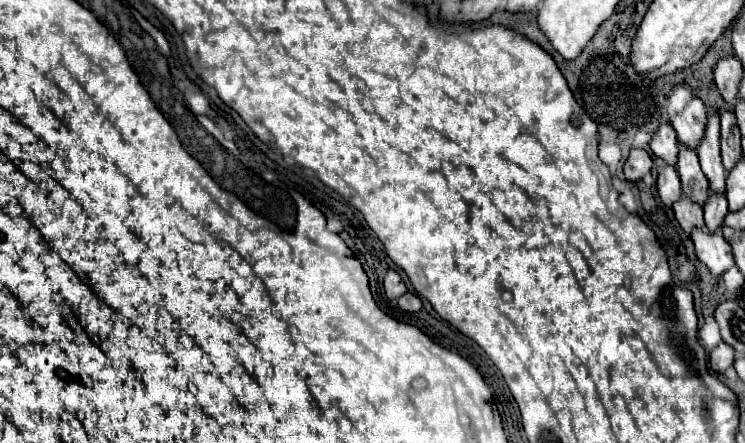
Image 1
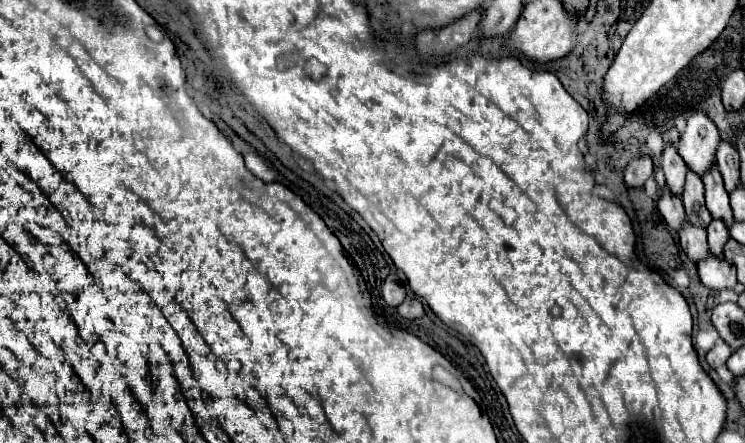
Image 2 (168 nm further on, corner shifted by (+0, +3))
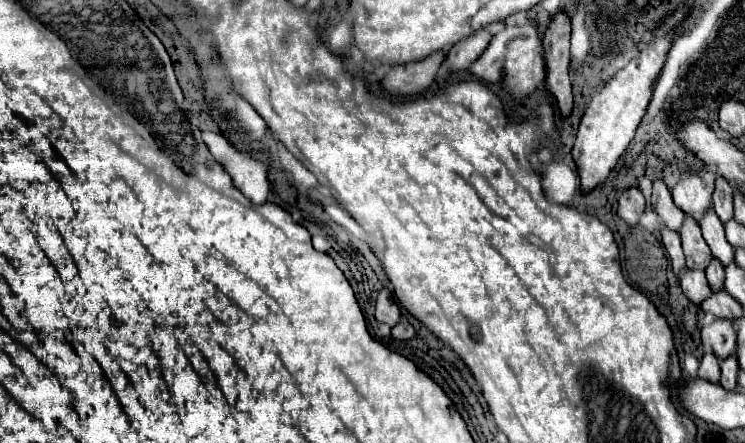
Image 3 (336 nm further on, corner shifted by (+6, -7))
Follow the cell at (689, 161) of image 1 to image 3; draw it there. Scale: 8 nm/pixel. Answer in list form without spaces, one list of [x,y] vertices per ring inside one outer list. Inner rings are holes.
[[[686,215],[682,227],[680,227],[680,237],[682,237],[682,247],[686,255],[686,265],[688,267],[702,267],[706,269],[706,263],[710,261],[712,253],[710,247],[706,245],[700,225],[692,215]]]

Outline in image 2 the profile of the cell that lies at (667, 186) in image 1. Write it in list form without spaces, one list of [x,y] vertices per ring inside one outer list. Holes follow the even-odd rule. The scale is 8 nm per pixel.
[[[664,191],[664,195],[658,199],[658,211],[662,213],[670,229],[680,229],[680,225],[684,225],[686,221],[686,213],[680,197],[674,197],[670,191]]]

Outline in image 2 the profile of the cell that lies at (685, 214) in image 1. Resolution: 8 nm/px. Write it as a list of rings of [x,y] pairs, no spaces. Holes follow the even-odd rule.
[[[686,223],[680,229],[680,247],[688,255],[690,261],[698,263],[704,257],[708,257],[708,241],[706,241],[706,229],[698,229],[690,223]]]

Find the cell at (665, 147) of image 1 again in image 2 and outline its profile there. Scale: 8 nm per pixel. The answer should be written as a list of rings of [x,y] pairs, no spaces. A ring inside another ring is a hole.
[[[672,145],[664,147],[664,153],[662,153],[662,171],[664,171],[664,177],[666,177],[666,187],[676,197],[680,197],[682,191],[684,191],[684,179],[686,179],[686,171],[688,169],[686,169],[682,157],[676,153],[676,149]]]

